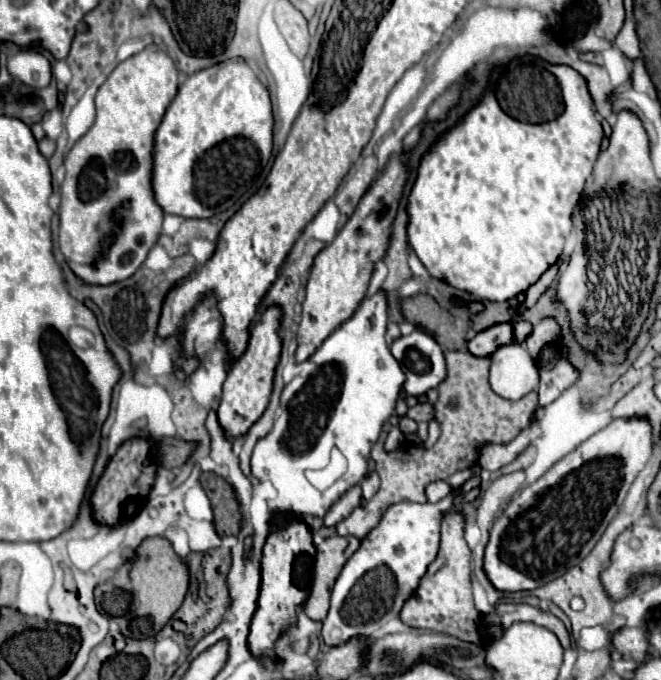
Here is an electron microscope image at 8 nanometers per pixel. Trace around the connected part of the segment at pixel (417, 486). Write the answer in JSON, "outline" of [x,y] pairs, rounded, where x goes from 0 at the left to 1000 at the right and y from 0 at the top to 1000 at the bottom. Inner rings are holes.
{"outline":[[[705,510],[693,516],[672,513],[678,534],[678,554],[663,569],[663,593],[660,593],[660,616],[666,622],[666,643],[654,660],[641,660],[632,654],[608,654],[602,663],[584,666],[581,646],[587,637],[587,625],[581,625],[575,646],[566,651],[560,672],[569,681],[569,696],[575,699],[575,719],[569,728],[539,746],[520,766],[508,772],[511,787],[536,787],[551,793],[578,763],[584,749],[605,737],[644,740],[641,719],[648,710],[669,704],[675,707],[684,696],[708,690],[723,675],[723,660],[741,649],[775,649],[793,628],[805,622],[805,610],[814,599],[811,578],[799,578],[793,587],[769,590],[750,581],[738,563],[738,525],[717,525]]]}

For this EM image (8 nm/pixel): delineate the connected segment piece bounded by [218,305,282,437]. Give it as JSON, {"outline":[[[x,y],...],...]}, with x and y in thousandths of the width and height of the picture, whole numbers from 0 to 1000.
{"outline":[[[408,449],[393,463],[393,469],[378,481],[378,499],[372,516],[360,528],[354,528],[345,540],[330,599],[330,619],[345,643],[372,637],[381,628],[381,622],[387,622],[396,613],[405,596],[415,563],[415,543],[424,531],[424,513],[427,513],[427,496],[421,493],[424,472],[427,472],[427,451]]]}

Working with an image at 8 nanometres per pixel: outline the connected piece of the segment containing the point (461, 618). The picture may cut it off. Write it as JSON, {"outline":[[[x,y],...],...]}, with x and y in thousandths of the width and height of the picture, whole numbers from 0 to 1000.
{"outline":[[[684,751],[669,760],[669,790],[663,819],[651,828],[644,846],[635,851],[629,872],[614,881],[605,907],[611,916],[635,925],[672,928],[693,940],[729,943],[726,937],[726,904],[714,887],[711,857],[711,807],[702,793],[702,754]]]}

